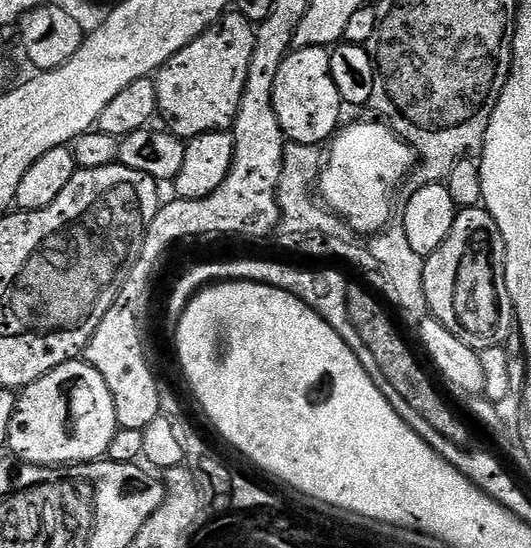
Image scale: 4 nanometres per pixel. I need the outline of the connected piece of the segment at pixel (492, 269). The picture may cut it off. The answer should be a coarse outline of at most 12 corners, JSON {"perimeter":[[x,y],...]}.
{"perimeter":[[495,218],[465,243],[453,313],[461,333],[504,345],[515,327]]}

